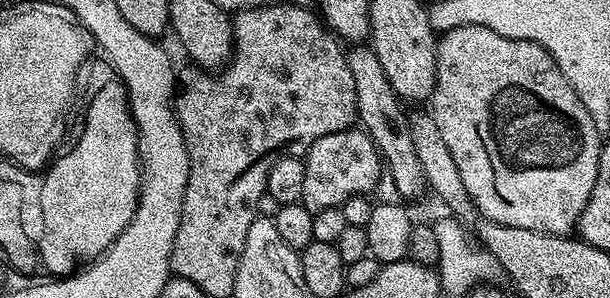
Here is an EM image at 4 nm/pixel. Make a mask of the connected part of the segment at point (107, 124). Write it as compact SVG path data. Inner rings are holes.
M114 81L115 83L107 83L91 101L91 105L87 111L87 125L84 127L83 132L79 135L79 140L75 143L75 148L72 151L67 151L63 156L60 154L46 168L43 183L38 184L39 188L39 204L41 205L43 217L43 236L41 237L41 257L43 258L42 268L49 271L53 277L67 277L67 269L74 264L76 260L80 259L80 268L86 268L87 262L83 260L85 255L92 255L97 259L100 255L104 254L110 248L124 228L128 226L133 217L133 213L138 208L139 190L141 188L141 160L138 152L138 138L139 130L135 127L135 118L131 115L131 100L127 97L127 89L123 86L122 82Z

